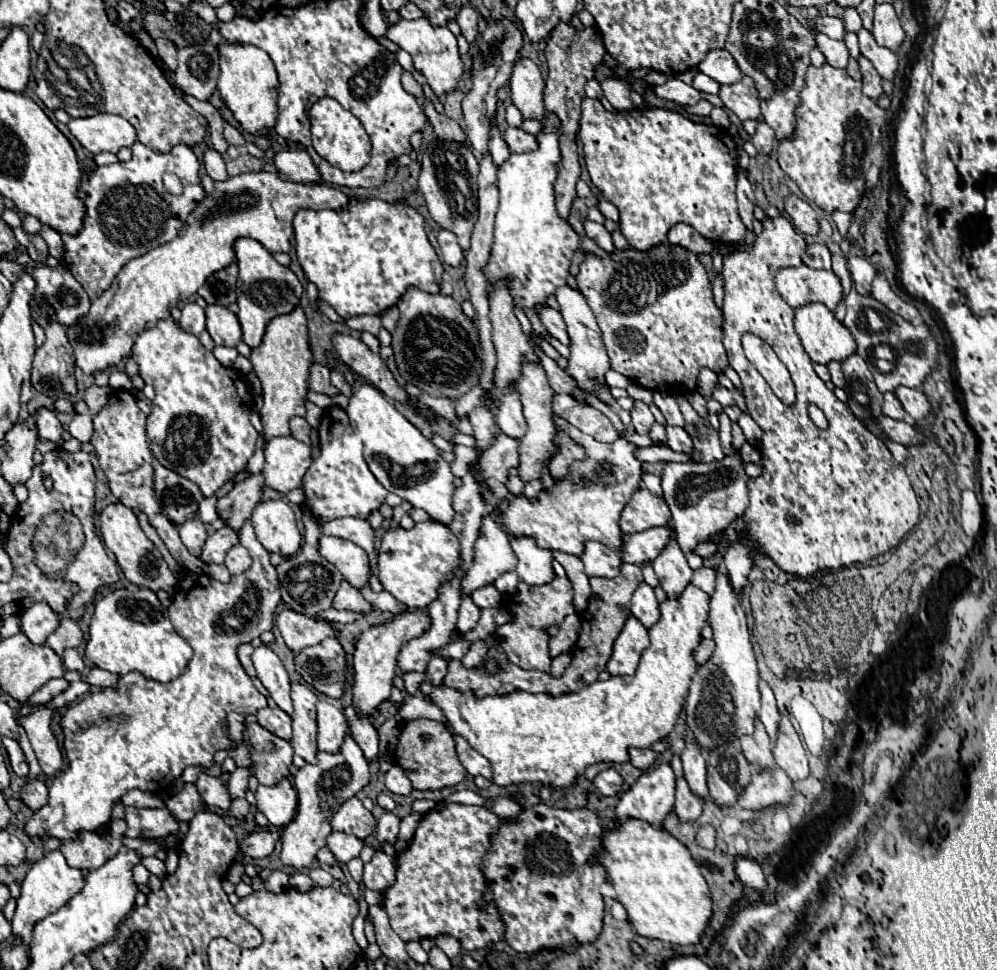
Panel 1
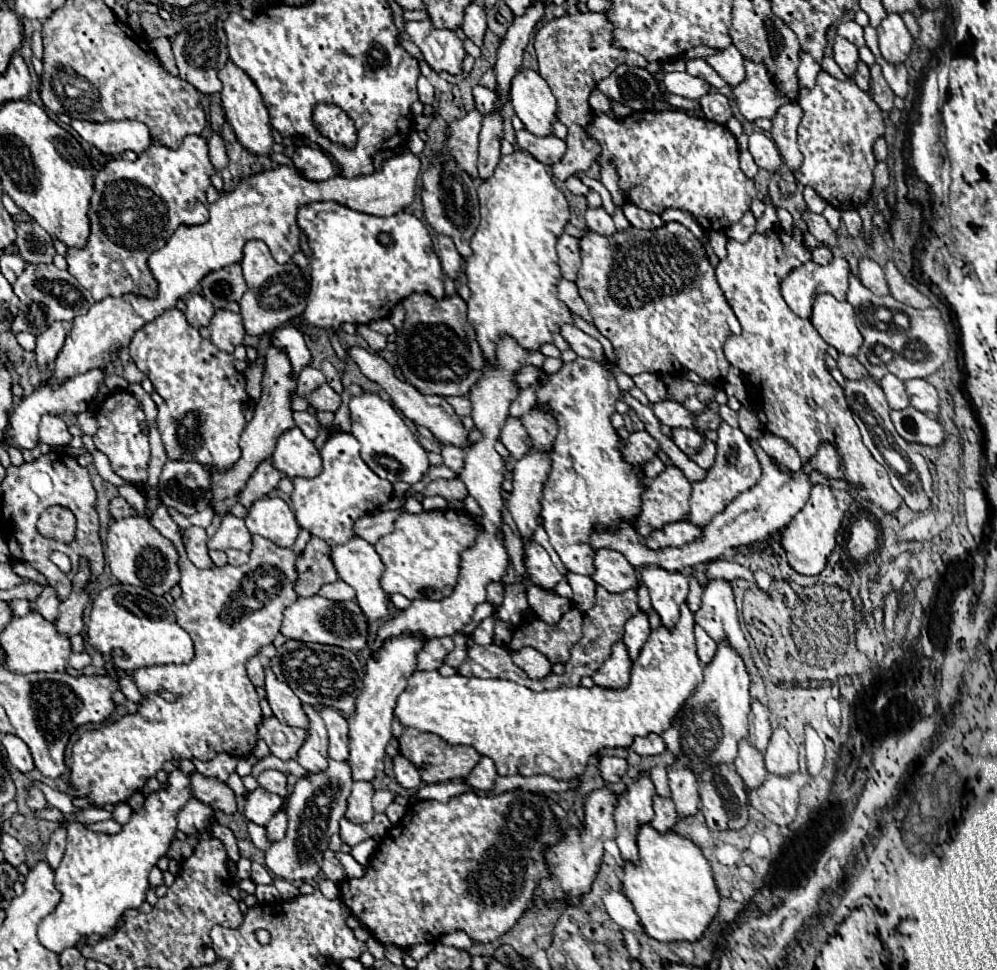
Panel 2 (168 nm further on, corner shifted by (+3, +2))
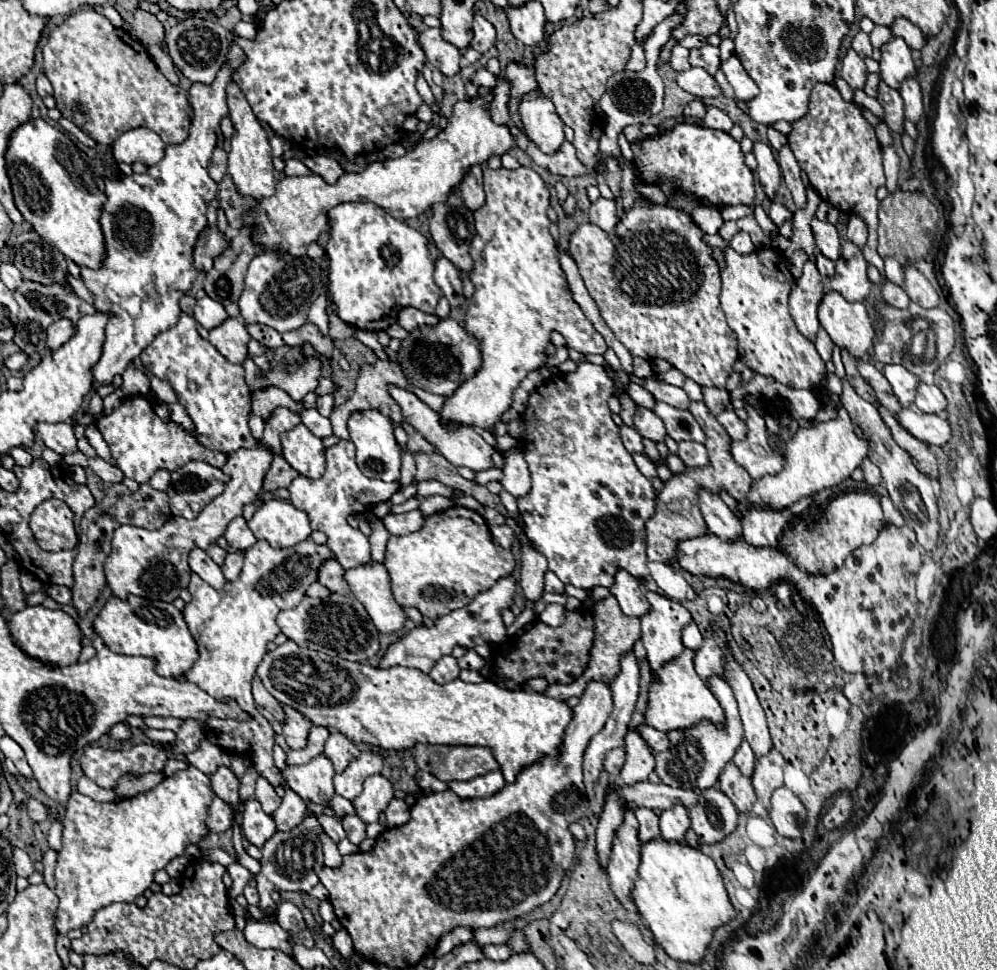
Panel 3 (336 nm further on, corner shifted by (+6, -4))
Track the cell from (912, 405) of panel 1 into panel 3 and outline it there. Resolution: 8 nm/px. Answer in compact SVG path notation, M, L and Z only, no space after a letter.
M919 384L917 396L915 396L915 406L921 412L929 414L941 414L947 408L947 398L941 394L941 390L935 384Z

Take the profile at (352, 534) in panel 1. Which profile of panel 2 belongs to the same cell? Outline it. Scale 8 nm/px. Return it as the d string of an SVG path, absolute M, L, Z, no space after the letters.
M392 510L392 512L378 512L378 514L366 514L356 520L354 524L354 534L368 544L376 544L376 540L388 532L392 532L392 524L396 516L404 510Z

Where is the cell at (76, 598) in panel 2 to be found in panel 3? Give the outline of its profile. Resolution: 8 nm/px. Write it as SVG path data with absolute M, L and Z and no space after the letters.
M113 484L105 498L95 504L93 508L89 508L83 518L81 518L81 526L79 526L79 544L77 544L77 558L73 564L73 574L75 574L75 584L73 584L73 606L79 612L79 618L85 616L85 612L95 604L97 596L101 594L103 586L105 586L105 558L111 552L111 538L113 532L121 526L121 522L129 522L133 526L143 526L147 530L159 528L163 526L169 518L171 518L171 510L169 510L169 498L165 492L155 490L151 484L139 484L137 492L131 492L125 484Z

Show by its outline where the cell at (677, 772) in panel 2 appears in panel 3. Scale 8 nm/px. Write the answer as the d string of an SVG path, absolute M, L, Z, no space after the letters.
M681 804L673 806L671 810L663 810L659 816L659 830L665 842L681 842L689 826L691 826L689 812Z

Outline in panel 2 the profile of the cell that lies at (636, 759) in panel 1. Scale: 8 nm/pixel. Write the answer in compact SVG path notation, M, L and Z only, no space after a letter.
M648 734L644 738L636 738L632 744L632 750L640 756L658 756L666 750L666 746L658 734Z

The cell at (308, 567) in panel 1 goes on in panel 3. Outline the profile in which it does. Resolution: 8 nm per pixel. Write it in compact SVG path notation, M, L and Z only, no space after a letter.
M327 560L319 568L319 582L335 594L349 594L349 586L347 586L343 574L345 574L345 570L343 570L343 566L339 566L337 560Z

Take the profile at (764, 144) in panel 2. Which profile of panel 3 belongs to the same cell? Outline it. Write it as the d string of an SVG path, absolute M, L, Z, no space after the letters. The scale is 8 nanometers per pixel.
M755 142L753 154L755 154L757 162L759 162L757 174L759 174L761 186L763 186L765 194L767 194L767 198L773 200L773 196L777 194L779 184L781 184L781 170L779 170L779 164L775 160L775 154L767 144L761 144L761 142Z

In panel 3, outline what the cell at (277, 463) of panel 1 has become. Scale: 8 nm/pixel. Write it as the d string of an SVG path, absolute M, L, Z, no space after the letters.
M297 424L295 428L281 434L283 458L303 476L321 478L325 470L325 446L321 438L315 438L307 426Z

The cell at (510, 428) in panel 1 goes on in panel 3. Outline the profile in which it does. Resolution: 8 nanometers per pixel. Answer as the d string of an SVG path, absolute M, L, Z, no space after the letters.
M513 448L507 452L507 462L503 466L503 480L501 480L505 492L509 492L513 498L521 498L523 494L529 494L531 490L531 472L527 468L527 462L523 458L521 448Z

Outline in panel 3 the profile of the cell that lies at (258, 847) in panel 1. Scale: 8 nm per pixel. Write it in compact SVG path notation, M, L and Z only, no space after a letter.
M287 788L285 796L283 796L283 802L281 802L279 810L275 812L277 830L291 830L291 828L295 828L307 814L309 814L309 808L307 808L305 800L297 792Z

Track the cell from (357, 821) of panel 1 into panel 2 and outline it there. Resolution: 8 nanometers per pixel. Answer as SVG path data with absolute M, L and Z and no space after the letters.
M354 782L344 818L350 820L350 822L356 822L356 824L370 822L372 816L374 816L372 794L374 794L374 788L372 788L370 782Z

